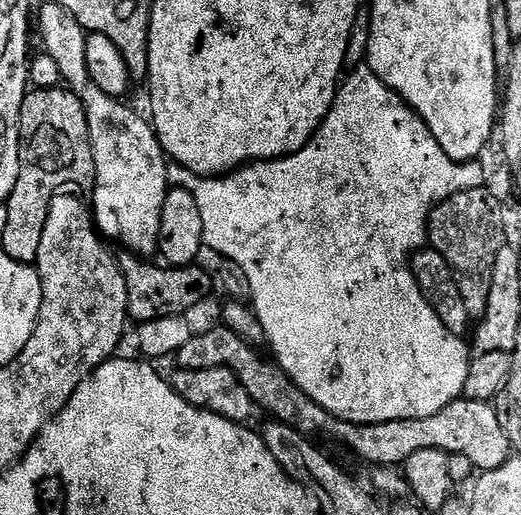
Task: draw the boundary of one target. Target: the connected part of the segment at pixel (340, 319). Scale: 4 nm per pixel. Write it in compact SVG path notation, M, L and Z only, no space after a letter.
M361 67L351 70L343 78L342 84L337 88L336 97L332 100L330 111L326 115L326 119L318 127L318 131L314 136L299 149L297 153L292 153L288 157L277 157L274 161L253 161L233 172L225 173L222 177L200 177L197 173L191 173L186 167L172 163L168 167L168 184L169 186L185 189L190 191L190 195L194 195L194 203L198 203L198 211L202 215L202 231L204 232L204 244L210 250L220 253L221 258L230 259L234 263L238 263L244 267L246 271L246 279L250 279L250 298L251 308L256 311L256 318L262 323L262 331L264 332L264 341L266 345L272 348L271 356L274 358L280 370L290 378L299 389L305 393L310 399L314 399L314 403L318 403L318 407L322 407L330 415L334 415L343 421L349 421L355 425L369 425L370 423L390 423L390 419L426 419L426 415L435 415L437 411L442 411L450 403L461 400L464 397L464 388L466 387L466 371L468 370L468 362L470 360L470 352L468 353L467 340L464 337L454 335L450 331L446 331L446 323L442 323L442 319L438 319L438 315L434 311L434 307L430 307L430 303L422 295L422 291L418 287L418 283L414 279L412 270L409 265L410 258L413 253L425 248L428 240L428 216L431 215L432 209L436 205L440 205L452 193L461 193L467 189L478 189L485 184L484 169L480 166L479 160L474 161L455 161L450 159L450 155L446 155L446 151L442 151L442 147L434 139L434 135L426 127L426 123L420 116L409 109L404 104L404 100L396 94L390 87L386 87L386 83L382 83L382 79L378 79L378 75L373 73L367 67Z

